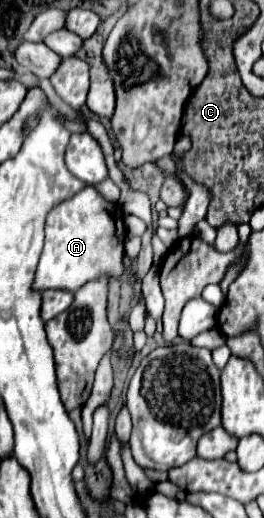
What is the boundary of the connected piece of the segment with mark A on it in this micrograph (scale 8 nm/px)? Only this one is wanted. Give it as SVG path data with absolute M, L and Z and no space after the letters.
M87 186L47 214L45 246L35 272L33 290L75 292L79 286L101 274L109 274L111 278L123 276L123 240L125 222L121 206L107 202L95 188Z

